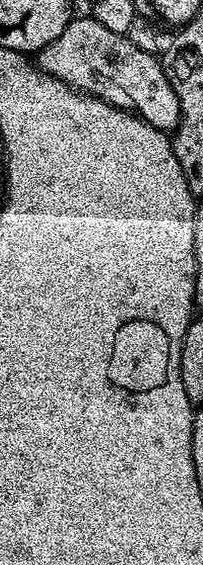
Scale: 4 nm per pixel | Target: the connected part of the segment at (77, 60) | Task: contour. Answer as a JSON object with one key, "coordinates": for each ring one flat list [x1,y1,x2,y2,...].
{"coordinates":[[72,17,65,32,53,44,38,51,37,66,82,94,91,94,138,114,153,124,153,128,173,132,179,126,181,104,177,92,173,92,173,84,165,76,162,61,154,53,137,48,125,34,109,32,109,28,97,24,93,17]]}

